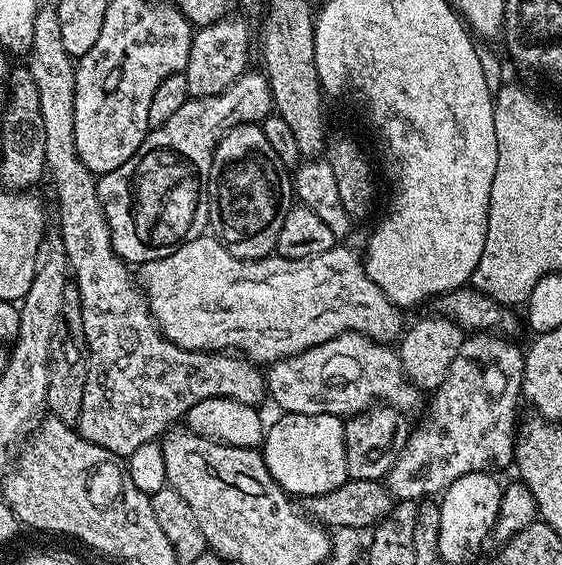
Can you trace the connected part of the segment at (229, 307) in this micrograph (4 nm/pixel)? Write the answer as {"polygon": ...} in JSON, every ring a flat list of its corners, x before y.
{"polygon":[[205,235,193,241,187,241,185,245,178,247,178,251,174,251,174,255,166,255,157,261,148,262,147,265,143,266,142,273,144,273,142,292,144,296,148,298,153,319,155,319,160,326,160,330,166,340,173,341,174,344,182,349,235,351,253,363,261,363,260,361,273,363,282,360,284,357,296,356,300,352,304,352,315,345,326,343,327,340,334,339,344,332,358,332,378,342,392,343,395,342,406,329,406,322,404,323,405,314,402,312,400,306,393,303,392,300,368,278,368,273,364,270,364,262,361,254,358,255,354,250,343,249,343,247,337,247,330,251,322,251,322,255,311,257,310,259,286,259,285,257,273,255,263,257,257,261,243,261,234,255,230,255,230,251,222,242,216,240,215,236]]}

